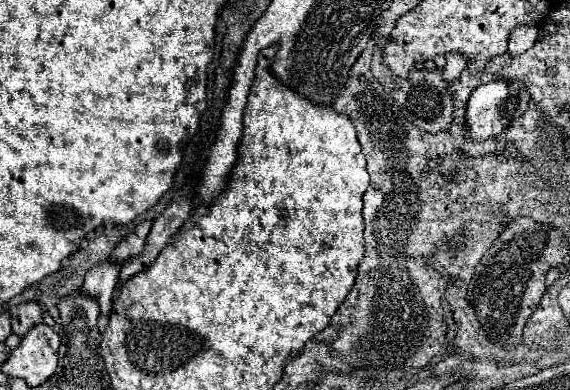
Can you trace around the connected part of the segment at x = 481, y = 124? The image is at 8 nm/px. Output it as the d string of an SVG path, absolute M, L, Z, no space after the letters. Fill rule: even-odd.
M496 80L496 82L486 82L486 84L480 84L478 88L474 88L470 100L468 100L466 116L464 116L466 136L470 142L482 142L482 140L488 140L488 138L500 134L502 128L508 128L516 118L520 118L528 108L530 94L526 92L524 84L520 84L520 82Z

